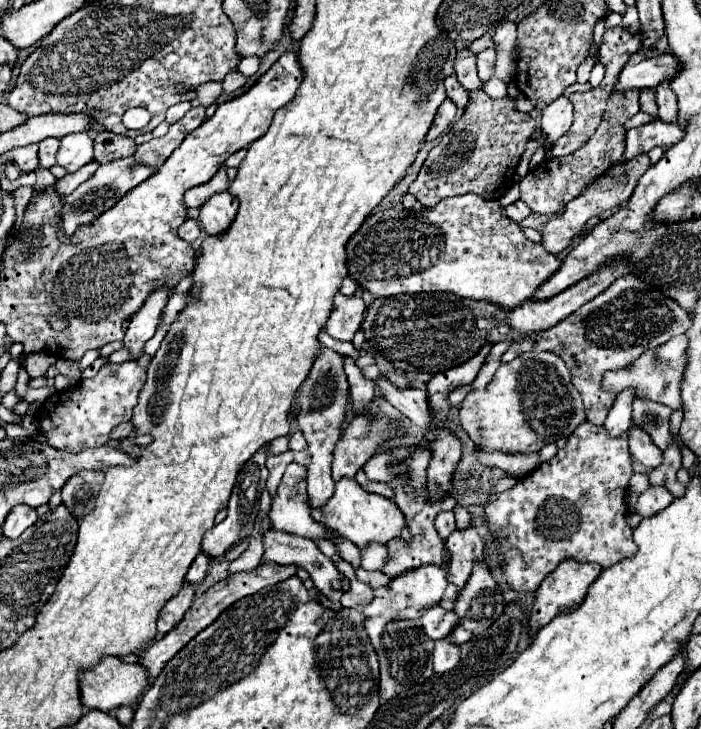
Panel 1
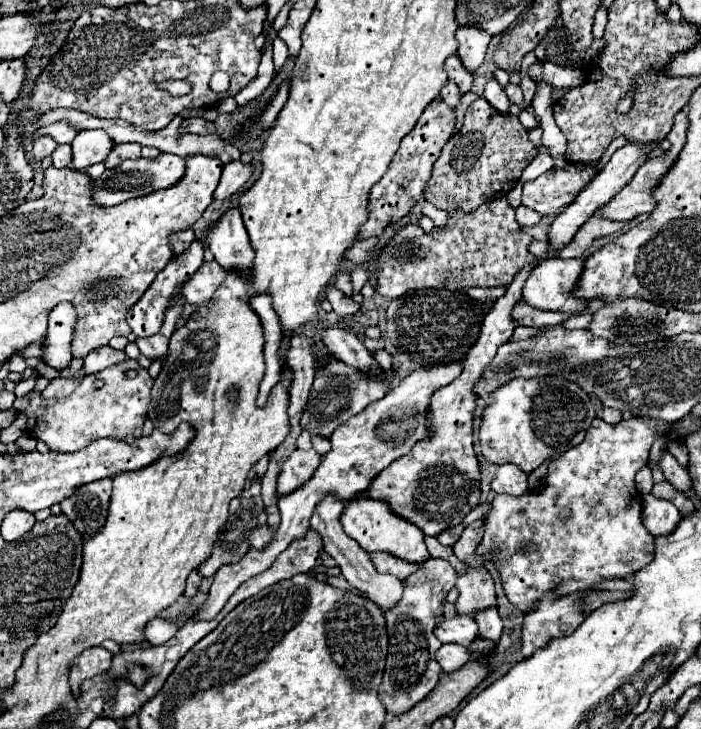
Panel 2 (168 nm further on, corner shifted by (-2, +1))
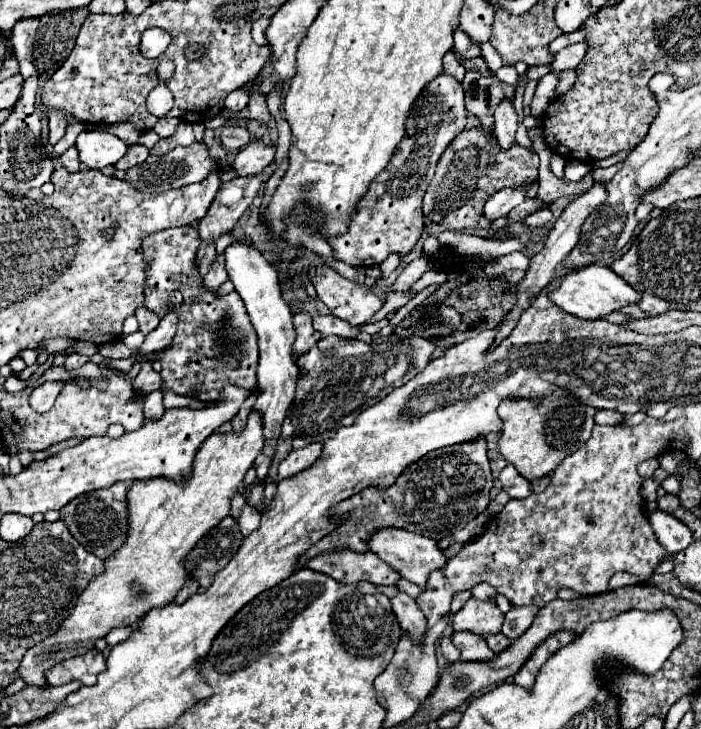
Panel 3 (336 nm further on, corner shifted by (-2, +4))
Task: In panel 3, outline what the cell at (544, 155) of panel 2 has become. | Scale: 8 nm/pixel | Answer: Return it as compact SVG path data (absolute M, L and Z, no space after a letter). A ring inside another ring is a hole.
M503 188L499 190L487 204L485 204L485 218L489 222L497 220L499 216L505 216L511 212L511 208L515 208L517 204L521 204L525 200L527 188Z

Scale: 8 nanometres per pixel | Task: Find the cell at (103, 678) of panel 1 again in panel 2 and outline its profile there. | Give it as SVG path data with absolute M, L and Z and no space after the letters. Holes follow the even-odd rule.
M91 647L85 649L73 663L71 663L71 671L69 671L69 685L71 685L71 693L75 697L81 695L81 681L85 679L93 679L95 675L105 675L111 667L113 661L113 653L109 653L103 647Z

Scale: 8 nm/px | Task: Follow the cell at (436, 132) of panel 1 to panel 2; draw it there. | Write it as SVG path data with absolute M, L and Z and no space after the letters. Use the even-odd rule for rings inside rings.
M449 79L449 81L443 85L443 89L441 89L441 97L443 97L443 101L445 101L449 107L457 107L457 103L459 103L459 99L461 99L461 91L459 91L459 87Z

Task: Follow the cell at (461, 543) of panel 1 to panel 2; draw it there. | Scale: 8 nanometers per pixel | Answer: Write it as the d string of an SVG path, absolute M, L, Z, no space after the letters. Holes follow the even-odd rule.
M469 569L465 575L459 575L457 589L459 589L459 599L455 607L459 615L473 617L477 611L497 605L495 585L489 571L485 569Z

